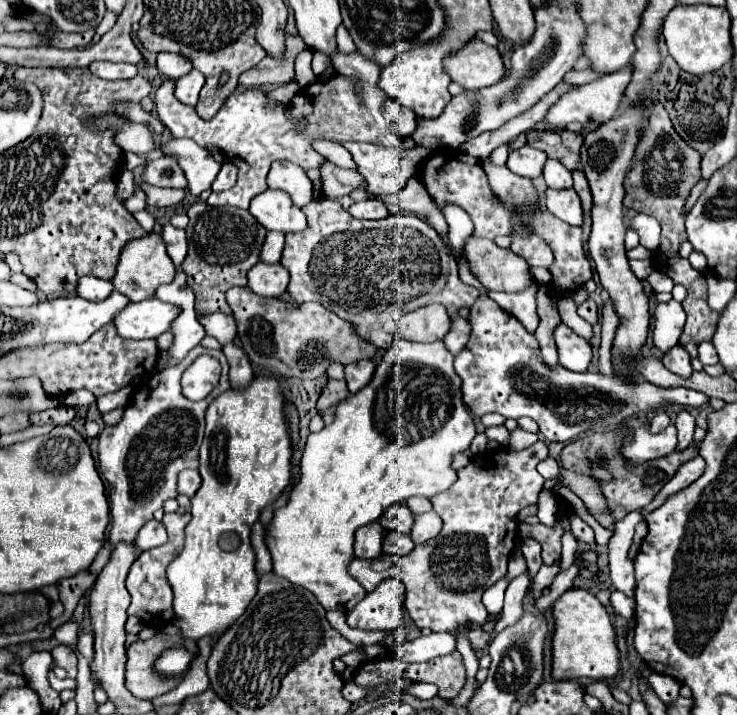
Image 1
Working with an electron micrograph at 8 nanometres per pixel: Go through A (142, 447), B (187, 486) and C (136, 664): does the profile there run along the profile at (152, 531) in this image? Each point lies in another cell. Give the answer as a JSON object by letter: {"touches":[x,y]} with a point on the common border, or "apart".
{"A":{"touches":[142,526]},"B":"apart","C":"apart"}

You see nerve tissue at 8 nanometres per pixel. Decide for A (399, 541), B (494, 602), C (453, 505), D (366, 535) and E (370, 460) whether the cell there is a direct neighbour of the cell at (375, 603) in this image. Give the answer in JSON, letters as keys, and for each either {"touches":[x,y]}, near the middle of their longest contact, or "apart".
{"A":"apart","B":"apart","C":{"touches":[388,578]},"D":"apart","E":{"touches":[360,599]}}

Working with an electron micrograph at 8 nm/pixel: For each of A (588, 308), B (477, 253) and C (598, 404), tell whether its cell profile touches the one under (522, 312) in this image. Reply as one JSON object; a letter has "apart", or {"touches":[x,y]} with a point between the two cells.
{"A":"apart","B":{"touches":[513,292]},"C":{"touches":[510,314]}}

